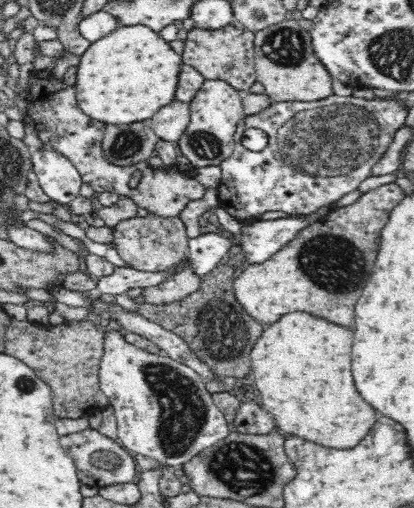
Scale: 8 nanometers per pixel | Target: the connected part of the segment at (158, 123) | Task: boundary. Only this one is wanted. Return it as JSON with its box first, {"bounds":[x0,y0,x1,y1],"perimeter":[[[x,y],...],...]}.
{"bounds":[151,100,190,141],"perimeter":[[[171,100],[162,106],[151,119],[151,126],[159,138],[172,141],[178,140],[190,121],[190,103]]]}

